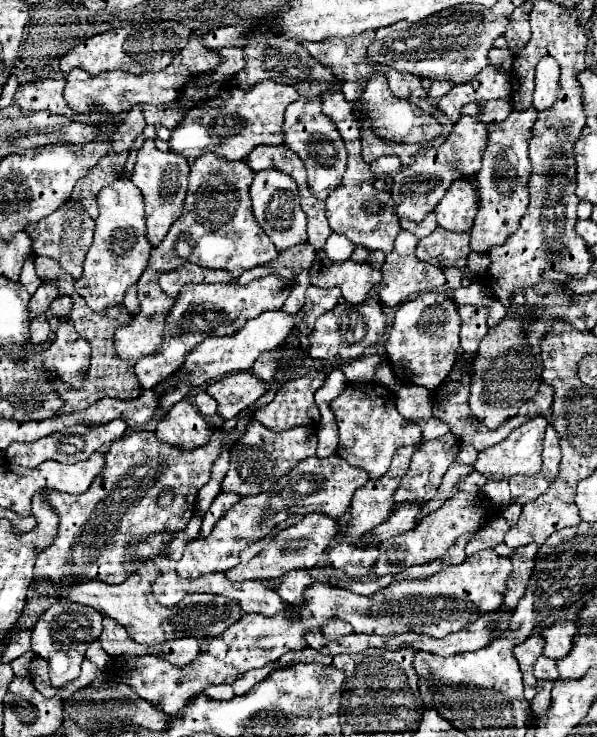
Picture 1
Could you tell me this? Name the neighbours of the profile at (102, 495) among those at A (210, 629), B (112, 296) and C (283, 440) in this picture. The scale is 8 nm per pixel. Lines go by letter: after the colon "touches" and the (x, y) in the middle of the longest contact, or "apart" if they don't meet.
A: touches (83, 580)
B: apart
C: touches (243, 433)

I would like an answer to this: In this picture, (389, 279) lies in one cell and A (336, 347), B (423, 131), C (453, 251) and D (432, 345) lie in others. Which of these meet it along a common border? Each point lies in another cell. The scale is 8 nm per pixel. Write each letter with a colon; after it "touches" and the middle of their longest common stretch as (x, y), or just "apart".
A: touches (379, 297)
B: apart
C: touches (423, 260)
D: touches (419, 293)

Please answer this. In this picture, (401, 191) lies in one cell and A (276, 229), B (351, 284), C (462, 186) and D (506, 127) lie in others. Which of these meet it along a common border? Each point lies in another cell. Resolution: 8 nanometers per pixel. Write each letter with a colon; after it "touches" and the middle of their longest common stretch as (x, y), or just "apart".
A: apart
B: apart
C: touches (447, 190)
D: touches (484, 151)

